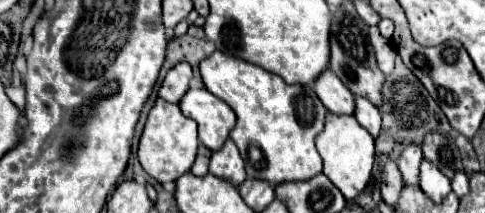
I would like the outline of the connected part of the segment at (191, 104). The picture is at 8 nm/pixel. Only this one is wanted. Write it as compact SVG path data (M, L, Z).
M188 89L178 103L182 113L198 123L198 139L212 151L220 149L234 127L236 115L216 95L206 89Z

